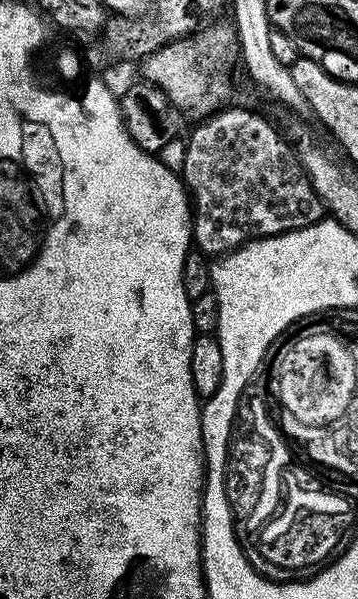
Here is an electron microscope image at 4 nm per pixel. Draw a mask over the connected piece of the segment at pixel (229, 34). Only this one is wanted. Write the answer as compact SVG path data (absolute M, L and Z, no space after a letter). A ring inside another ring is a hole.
M232 22L213 23L202 26L193 32L191 37L182 37L173 40L165 47L160 47L158 51L153 51L145 56L140 64L144 82L152 83L155 87L160 87L168 99L170 99L177 110L189 115L193 121L200 121L216 115L230 102L233 95L233 79L229 76L229 66L238 58L237 30Z

